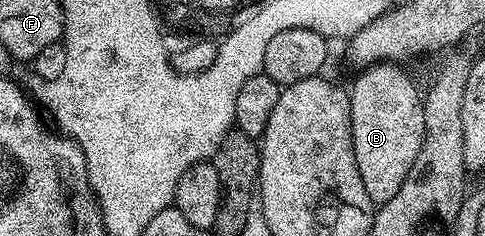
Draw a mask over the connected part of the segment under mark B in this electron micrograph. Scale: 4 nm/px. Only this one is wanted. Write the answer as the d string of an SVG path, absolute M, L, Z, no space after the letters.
M381 63L372 65L369 69L359 74L353 85L350 85L350 119L352 120L352 142L354 143L354 159L358 163L358 175L362 175L362 187L366 187L366 195L370 195L373 206L379 207L394 199L398 187L406 183L406 175L410 175L410 167L414 167L414 159L418 159L418 151L422 151L422 139L424 138L424 103L421 90L416 90L416 85L403 73L401 66L396 63Z

